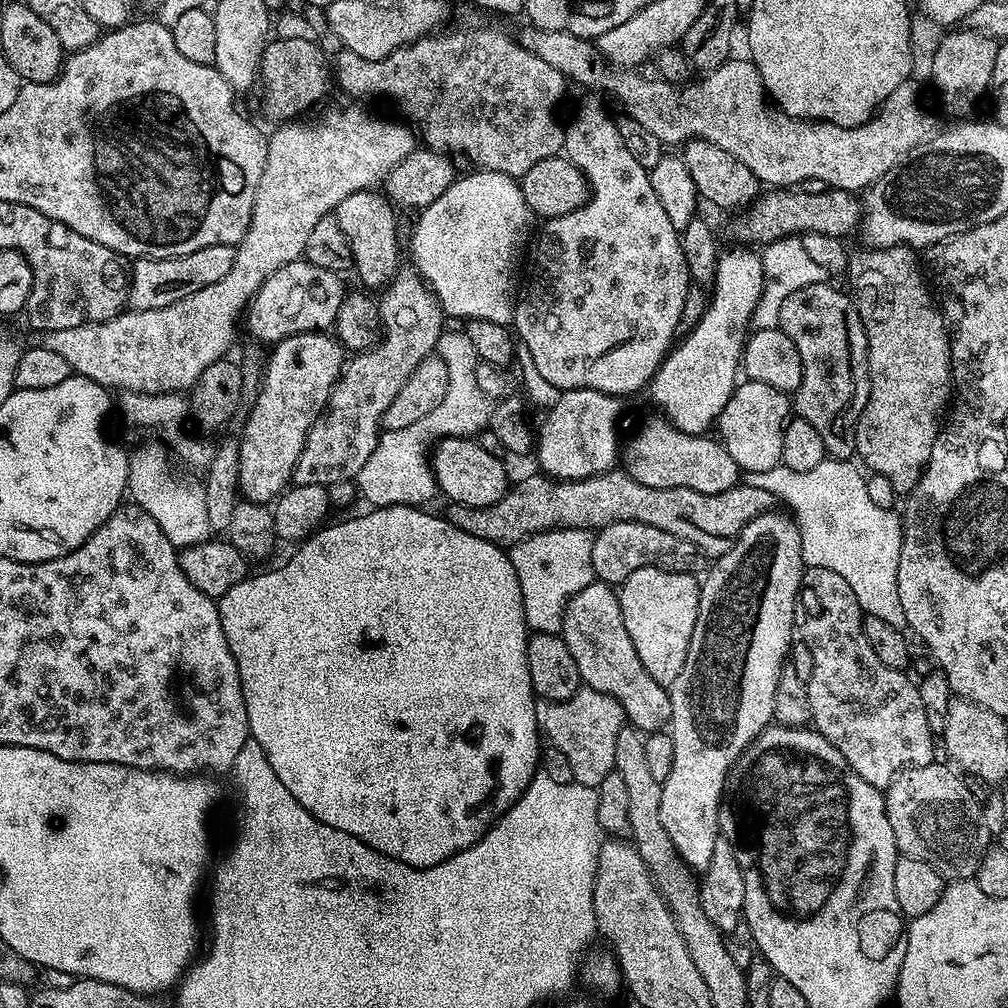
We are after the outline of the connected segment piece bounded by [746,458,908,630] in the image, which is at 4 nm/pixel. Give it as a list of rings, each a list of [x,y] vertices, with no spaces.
[[[826,458],[814,466],[814,470],[790,470],[785,464],[765,472],[749,472],[746,483],[758,486],[758,490],[766,490],[777,501],[788,504],[787,511],[791,513],[800,531],[800,553],[804,559],[805,568],[821,568],[834,570],[854,590],[854,598],[858,598],[858,606],[865,616],[882,618],[889,626],[901,630],[908,628],[906,614],[902,611],[902,602],[898,599],[898,558],[902,550],[902,534],[904,526],[899,511],[892,508],[877,506],[866,491],[866,476],[859,467],[852,465],[851,459],[838,460]]]

